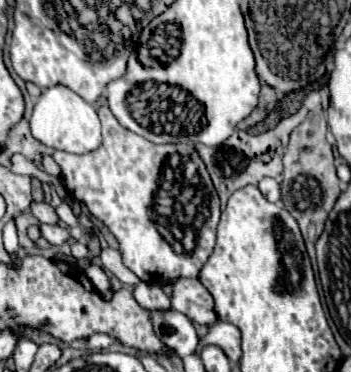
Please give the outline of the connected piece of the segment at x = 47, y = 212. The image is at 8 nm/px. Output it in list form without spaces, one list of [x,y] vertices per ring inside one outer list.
[[[31,202],[31,214],[41,222],[41,224],[57,224],[57,214],[51,204],[47,202]]]

